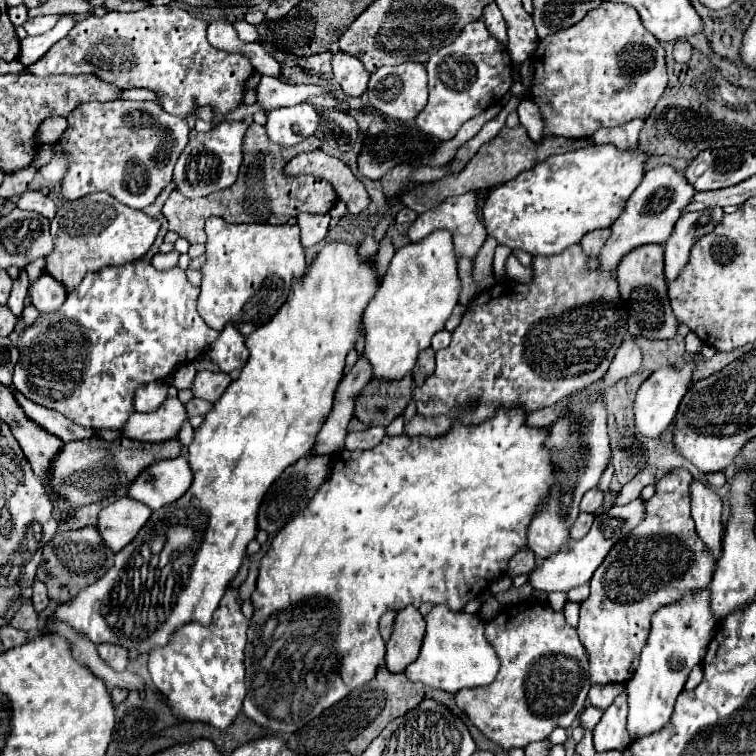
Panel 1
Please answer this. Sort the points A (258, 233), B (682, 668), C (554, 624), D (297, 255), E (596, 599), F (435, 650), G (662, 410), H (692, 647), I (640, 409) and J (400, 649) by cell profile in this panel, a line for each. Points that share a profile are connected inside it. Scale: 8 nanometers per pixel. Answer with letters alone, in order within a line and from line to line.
A D
B H
C
E
F
G I
J

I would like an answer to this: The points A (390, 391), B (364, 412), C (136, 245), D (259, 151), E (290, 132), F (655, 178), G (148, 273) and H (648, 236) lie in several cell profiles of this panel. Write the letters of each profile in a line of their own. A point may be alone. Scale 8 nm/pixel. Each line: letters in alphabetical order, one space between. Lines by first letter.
A B
C
D
E
F H
G

